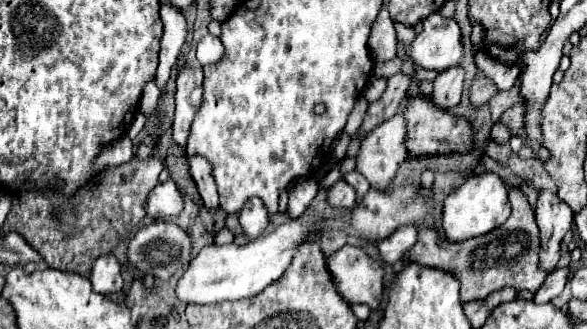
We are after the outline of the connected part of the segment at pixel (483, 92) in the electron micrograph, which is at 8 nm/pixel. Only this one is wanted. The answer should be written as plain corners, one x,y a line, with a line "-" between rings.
480,69
476,73
476,77
474,77
474,87
476,87
476,95
470,95
470,103
474,107
480,107
480,105
488,103
498,93
496,83
492,83

